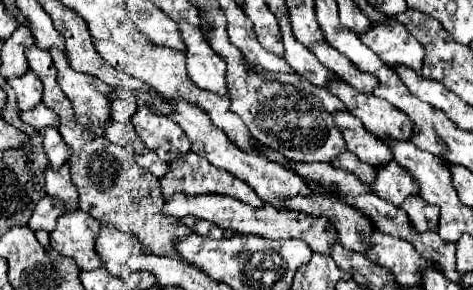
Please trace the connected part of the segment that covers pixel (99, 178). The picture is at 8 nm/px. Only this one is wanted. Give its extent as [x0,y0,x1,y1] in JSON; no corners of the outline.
[27,44,191,258]

